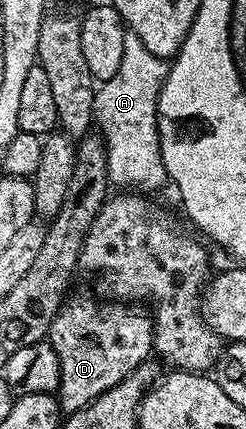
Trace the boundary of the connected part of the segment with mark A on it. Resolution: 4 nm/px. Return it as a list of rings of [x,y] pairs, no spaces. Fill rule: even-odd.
[[[128,30],[121,67],[110,80],[101,83],[96,91],[95,121],[107,148],[108,179],[115,187],[147,190],[167,183],[157,128],[157,100],[168,67],[169,63],[165,59],[154,56],[146,48],[137,33]]]

